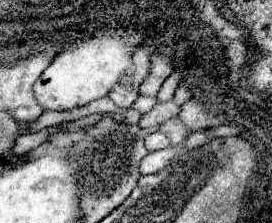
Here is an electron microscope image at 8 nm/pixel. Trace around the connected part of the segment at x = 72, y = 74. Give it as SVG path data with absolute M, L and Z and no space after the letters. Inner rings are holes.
M92 37L80 45L60 53L46 67L40 79L34 83L36 101L42 109L68 111L74 107L84 107L94 99L108 95L114 83L132 63L132 49L122 41L122 37Z

